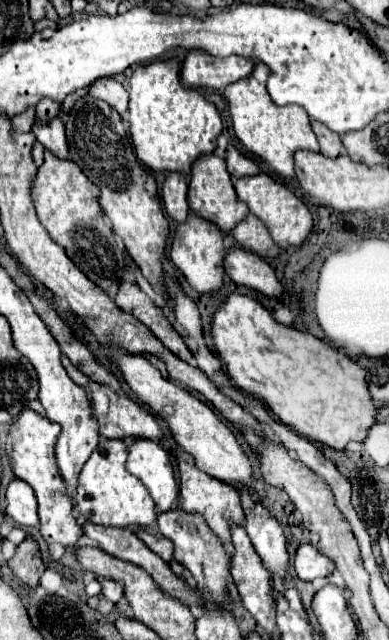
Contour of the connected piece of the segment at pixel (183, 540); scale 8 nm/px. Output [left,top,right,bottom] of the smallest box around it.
[158,507,230,605]

